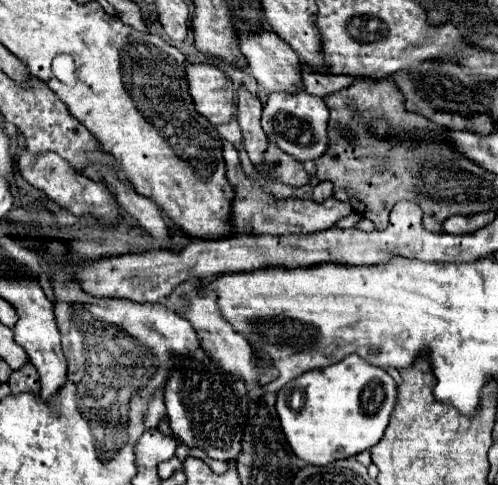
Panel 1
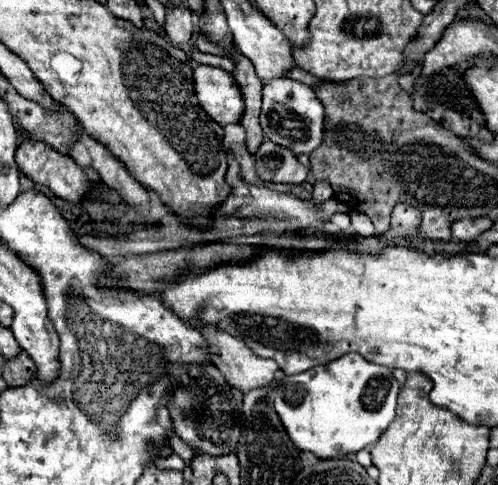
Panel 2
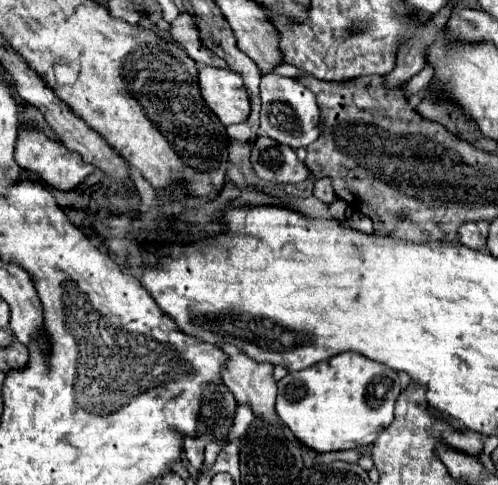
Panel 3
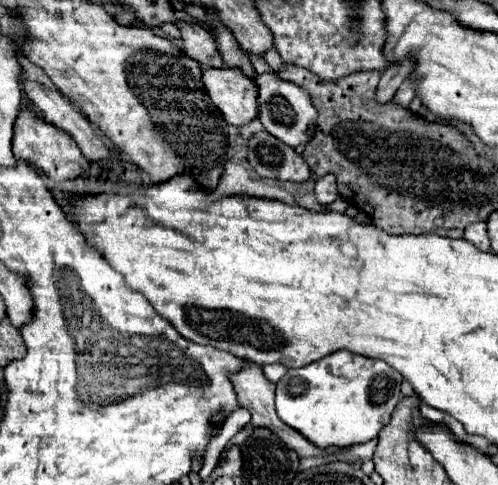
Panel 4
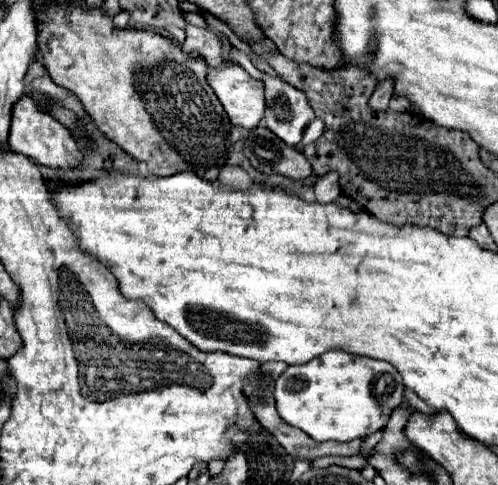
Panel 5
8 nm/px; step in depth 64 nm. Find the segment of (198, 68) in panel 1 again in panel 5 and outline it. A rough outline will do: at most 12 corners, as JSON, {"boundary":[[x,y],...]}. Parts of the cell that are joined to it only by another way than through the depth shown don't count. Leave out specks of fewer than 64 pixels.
{"boundary":[[238,64],[208,68],[230,122],[256,128],[264,88]]}

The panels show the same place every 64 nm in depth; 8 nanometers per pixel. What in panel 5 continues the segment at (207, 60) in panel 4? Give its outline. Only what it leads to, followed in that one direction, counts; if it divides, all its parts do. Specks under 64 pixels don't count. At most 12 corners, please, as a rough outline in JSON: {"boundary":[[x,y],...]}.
{"boundary":[[186,26],[182,50],[222,66],[222,44],[208,28]]}

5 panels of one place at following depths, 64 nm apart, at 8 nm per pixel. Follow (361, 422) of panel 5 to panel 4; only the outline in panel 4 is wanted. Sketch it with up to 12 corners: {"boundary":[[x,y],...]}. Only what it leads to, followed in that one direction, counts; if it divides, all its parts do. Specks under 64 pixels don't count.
{"boundary":[[340,350],[276,384],[314,446],[376,438],[402,374]]}

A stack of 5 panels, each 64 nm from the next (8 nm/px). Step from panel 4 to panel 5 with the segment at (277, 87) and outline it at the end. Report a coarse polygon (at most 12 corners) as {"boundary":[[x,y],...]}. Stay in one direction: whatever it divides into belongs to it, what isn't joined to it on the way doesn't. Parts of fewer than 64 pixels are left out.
{"boundary":[[276,76],[264,84],[266,126],[296,146],[316,118],[306,94]]}

